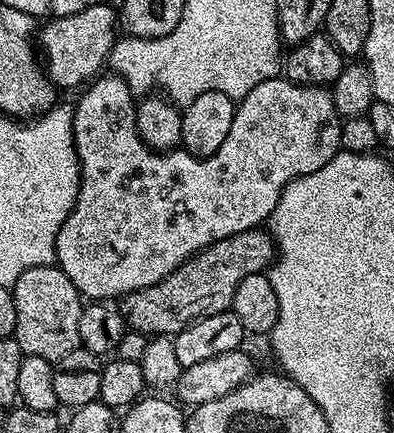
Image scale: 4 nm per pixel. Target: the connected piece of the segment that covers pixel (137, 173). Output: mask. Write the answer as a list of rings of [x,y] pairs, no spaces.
[[[276,76],[257,84],[257,88],[253,88],[253,92],[238,99],[233,124],[229,128],[229,136],[225,136],[225,144],[221,144],[221,148],[217,148],[217,152],[213,152],[213,156],[198,158],[182,148],[166,152],[150,150],[141,140],[139,133],[135,131],[137,98],[131,87],[127,85],[124,78],[103,77],[96,77],[82,91],[84,94],[80,96],[79,103],[76,104],[75,110],[73,109],[71,114],[75,151],[79,157],[79,191],[77,192],[77,200],[73,204],[65,224],[61,224],[61,232],[57,232],[57,240],[55,241],[55,260],[59,269],[65,272],[65,276],[69,276],[69,280],[73,280],[80,295],[87,300],[119,300],[141,288],[149,288],[153,284],[165,280],[165,276],[169,276],[169,272],[176,270],[182,262],[190,260],[198,250],[204,250],[206,246],[212,246],[214,242],[220,242],[229,236],[237,236],[246,230],[262,227],[270,219],[273,208],[277,208],[277,200],[281,200],[281,192],[292,180],[317,172],[317,168],[325,168],[325,164],[329,164],[329,160],[333,160],[333,156],[338,154],[341,149],[339,141],[341,140],[343,123],[331,99],[330,89],[322,86],[302,86],[296,82],[290,82],[286,76]]]

